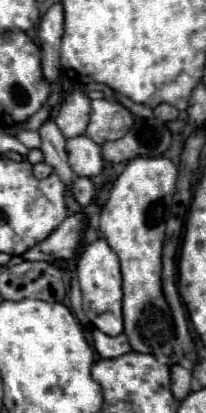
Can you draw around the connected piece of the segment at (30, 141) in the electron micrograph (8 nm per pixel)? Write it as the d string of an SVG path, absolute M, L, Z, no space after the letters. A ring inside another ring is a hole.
M23 130L16 137L28 149L40 148L40 136L36 131Z

